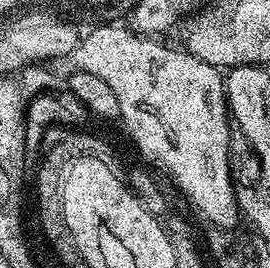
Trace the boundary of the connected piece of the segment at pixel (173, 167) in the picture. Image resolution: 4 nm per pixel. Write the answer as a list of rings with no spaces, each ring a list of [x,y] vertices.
[[[120,23],[115,24],[97,24],[95,27],[89,28],[89,33],[85,32],[80,38],[80,45],[68,54],[66,64],[69,70],[77,73],[89,73],[90,75],[98,75],[98,79],[102,79],[109,85],[110,91],[114,91],[115,97],[118,99],[118,107],[120,108],[119,120],[124,121],[124,125],[128,128],[128,133],[132,136],[132,141],[136,144],[136,149],[149,161],[152,165],[161,165],[163,172],[176,182],[177,189],[184,194],[189,206],[194,210],[197,209],[208,225],[217,225],[220,229],[227,231],[234,230],[236,220],[241,220],[242,214],[240,205],[236,202],[236,192],[232,186],[232,172],[230,171],[230,139],[232,138],[233,126],[230,124],[230,114],[228,112],[228,90],[226,88],[226,77],[219,69],[215,69],[210,63],[202,63],[202,59],[198,59],[194,54],[188,52],[183,47],[171,49],[168,45],[163,45],[163,40],[153,39],[151,37],[142,37],[139,33],[131,28],[125,27]]]

